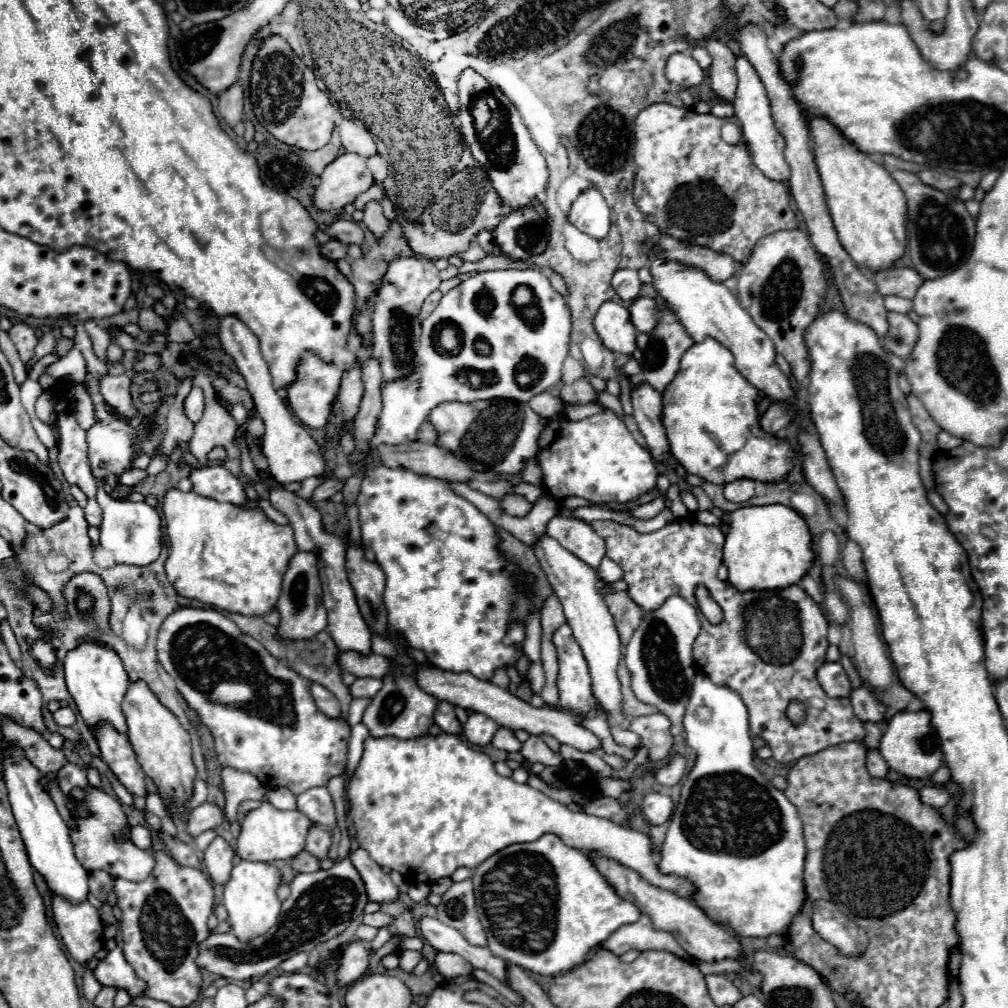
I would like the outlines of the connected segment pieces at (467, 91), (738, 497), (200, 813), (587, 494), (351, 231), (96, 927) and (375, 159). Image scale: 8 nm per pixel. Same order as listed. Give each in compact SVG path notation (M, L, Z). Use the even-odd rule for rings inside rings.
M468 67L460 73L458 93L460 93L458 119L462 123L460 131L466 139L466 143L470 145L476 161L488 171L498 195L504 197L504 201L512 209L516 209L520 205L528 205L528 203L538 203L538 191L546 185L548 169L546 169L544 155L540 153L540 149L532 141L526 125L520 119L518 109L510 103L510 99L500 89L494 89L472 67ZM478 101L486 101L488 111L490 111L490 117L482 129L476 127L476 119L472 115L472 109L476 107Z
M738 479L738 481L724 485L724 497L728 501L742 503L742 501L748 501L752 495L754 495L754 481L752 479Z
M202 803L192 813L186 815L186 831L196 837L208 829L216 829L224 819L224 813L218 805Z
M612 409L582 421L554 415L538 437L536 461L542 469L544 491L556 501L578 495L592 503L630 503L654 489L660 475L648 449L636 443L622 417Z
M344 219L334 221L332 225L328 225L326 235L330 239L338 239L342 243L356 243L356 245L364 243L364 231L354 221L344 221Z
M56 893L50 897L52 917L68 953L78 963L92 961L94 953L104 947L104 923L98 909L88 901L74 905Z
M372 155L372 157L368 157L366 159L366 163L368 163L368 169L372 171L372 175L374 175L374 179L376 179L376 183L382 183L384 181L384 177L386 177L386 173L388 173L388 161L382 157L382 155Z

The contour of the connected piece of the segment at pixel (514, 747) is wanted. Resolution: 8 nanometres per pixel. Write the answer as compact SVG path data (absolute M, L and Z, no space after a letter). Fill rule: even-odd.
M500 727L498 729L492 739L492 745L507 753L517 752L522 747L522 743L515 737L513 731L506 727Z

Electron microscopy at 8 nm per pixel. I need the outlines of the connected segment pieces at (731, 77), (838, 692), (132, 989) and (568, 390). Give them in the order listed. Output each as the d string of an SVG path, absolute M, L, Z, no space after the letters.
M712 35L704 39L704 47L714 57L710 65L710 85L720 99L732 101L736 93L736 71L734 71L734 53Z
M826 661L818 673L818 683L822 685L822 689L830 695L830 697L848 697L850 691L852 691L852 685L850 685L850 679L846 675L846 671L842 669L840 663L830 663Z
M116 947L102 961L98 961L98 965L92 969L92 973L100 985L112 985L118 989L126 989L132 997L142 995L146 989L146 983L140 981L136 977L134 969L126 963L120 947Z
M584 377L576 379L572 385L560 385L558 391L560 391L560 399L570 405L584 405L596 401L596 391Z

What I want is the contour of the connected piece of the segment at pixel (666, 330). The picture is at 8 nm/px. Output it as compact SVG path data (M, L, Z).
M664 305L664 309L660 311L660 323L652 333L640 333L638 335L638 347L632 353L632 357L640 363L642 367L642 379L656 389L658 393L664 393L664 389L670 385L670 381L676 377L678 373L678 365L682 355L686 353L686 349L694 343L690 339L690 335L684 331L684 327L680 327L680 321L672 315L672 311Z

